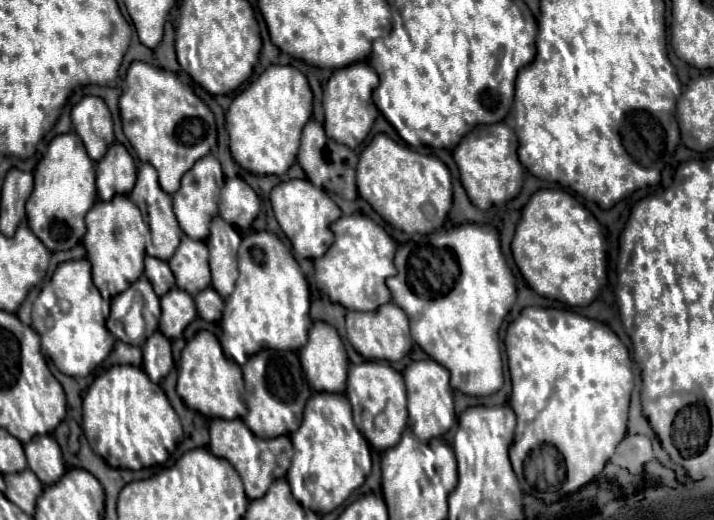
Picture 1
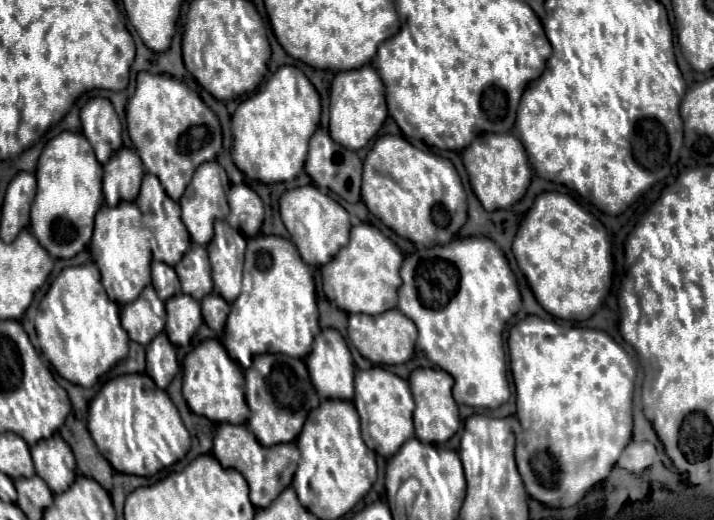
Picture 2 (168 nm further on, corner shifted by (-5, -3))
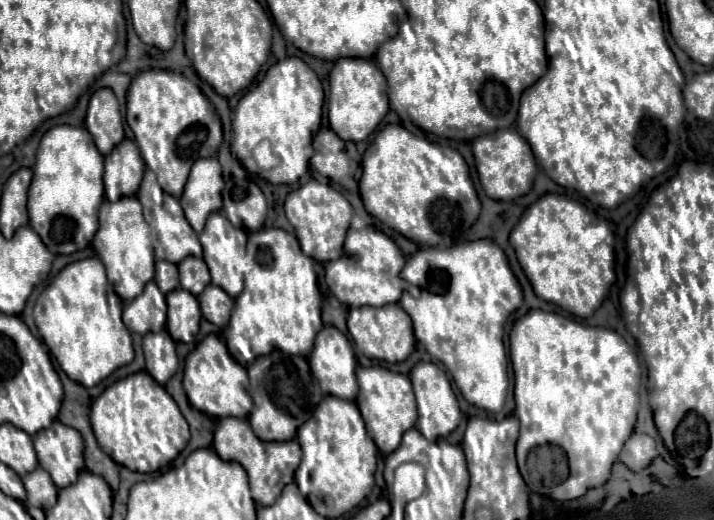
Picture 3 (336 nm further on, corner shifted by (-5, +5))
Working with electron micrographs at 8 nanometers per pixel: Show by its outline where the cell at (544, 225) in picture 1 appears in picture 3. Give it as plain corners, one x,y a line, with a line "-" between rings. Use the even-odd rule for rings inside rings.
547,193
541,199
537,199
527,213
521,217
521,221
511,231
511,245
517,253
517,259
529,277
533,291
539,299
551,301
569,313
577,317
591,317
595,309
599,308
609,287
615,283
615,271
613,271
613,231
609,224
593,223
591,213
579,205
577,201
557,193

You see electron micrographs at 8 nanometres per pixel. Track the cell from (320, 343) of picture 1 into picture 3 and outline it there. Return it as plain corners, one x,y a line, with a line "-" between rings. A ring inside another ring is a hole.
329,325
329,327
325,327
317,333
315,349
309,357
309,365
311,365
311,373
319,381
319,387
321,387
323,393
335,395
335,397
341,397
341,399
349,399
349,401
353,401
355,395
359,393
359,385
357,385
357,379
355,379
355,369
357,369
355,353
353,353
349,339
337,327

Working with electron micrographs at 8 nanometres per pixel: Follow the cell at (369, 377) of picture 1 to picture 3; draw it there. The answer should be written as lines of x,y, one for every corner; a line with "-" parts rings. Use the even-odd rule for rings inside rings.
359,367
357,381
359,381
357,407
363,415
367,433
375,441
379,451
383,455
389,455
399,447
403,433
415,427
415,421
417,421
417,407
415,407
411,381
407,375
393,373
385,367

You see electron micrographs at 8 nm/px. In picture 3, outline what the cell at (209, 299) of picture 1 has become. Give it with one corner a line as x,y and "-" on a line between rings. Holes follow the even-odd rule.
207,285
203,293
197,297
201,313
207,321
211,321
217,327
225,327
229,323
229,315
233,309
233,299
215,285

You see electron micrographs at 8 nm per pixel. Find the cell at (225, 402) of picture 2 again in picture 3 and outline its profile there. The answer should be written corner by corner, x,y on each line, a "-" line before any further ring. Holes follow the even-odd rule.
207,335
195,351
187,355
183,387
189,403
211,417
247,419
251,413
251,397
247,393
247,371
227,351
227,345
217,335

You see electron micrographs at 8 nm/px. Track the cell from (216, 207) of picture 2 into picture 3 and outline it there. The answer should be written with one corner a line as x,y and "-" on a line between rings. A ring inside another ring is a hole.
215,157
195,161
185,191
181,195
181,207
185,211
187,221
197,233
203,231
207,217
223,207
221,191
223,177
219,161

